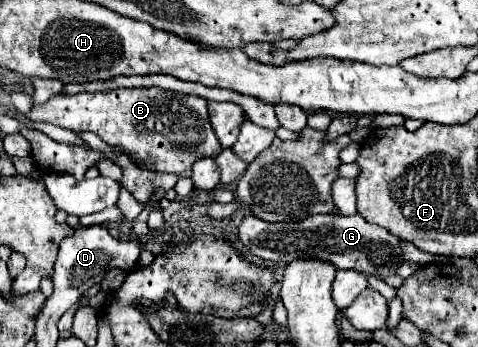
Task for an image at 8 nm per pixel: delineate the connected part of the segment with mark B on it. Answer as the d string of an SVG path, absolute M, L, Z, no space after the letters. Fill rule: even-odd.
M119 88L113 92L79 92L75 96L53 96L43 106L33 106L29 112L31 120L51 122L55 126L73 130L73 132L95 132L103 142L109 146L115 146L129 154L137 168L141 170L153 170L153 172L171 172L181 174L189 170L199 158L215 158L221 152L221 144L211 128L209 116L207 116L207 100L199 96L187 96L179 92L167 92L157 94L153 88Z

